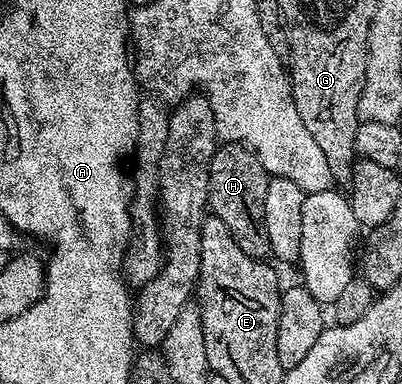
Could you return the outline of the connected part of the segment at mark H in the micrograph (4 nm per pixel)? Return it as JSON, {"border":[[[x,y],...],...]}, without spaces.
{"border":[[[222,143],[209,160],[208,211],[223,221],[231,230],[231,238],[239,242],[243,254],[258,258],[270,255],[267,242],[267,226],[263,222],[263,198],[267,198],[267,186],[271,177],[263,170],[263,162],[243,144]]]}

